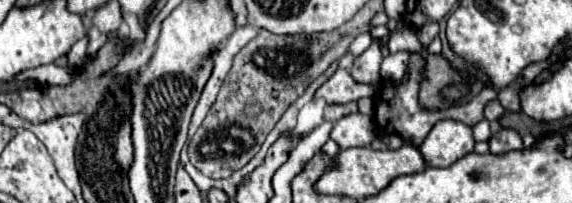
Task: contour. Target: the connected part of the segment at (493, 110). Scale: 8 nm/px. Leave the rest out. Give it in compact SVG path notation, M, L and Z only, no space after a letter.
M494 100L494 102L488 102L488 106L484 108L484 116L486 116L486 120L500 120L502 116L504 116L504 108L500 106L500 102L498 100Z

